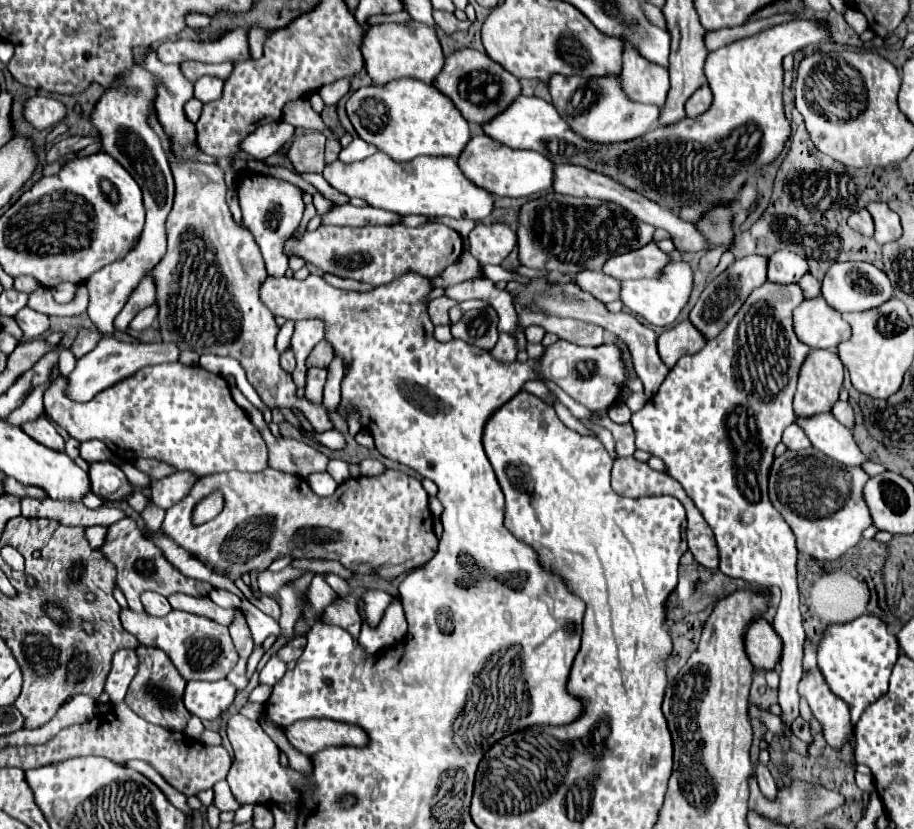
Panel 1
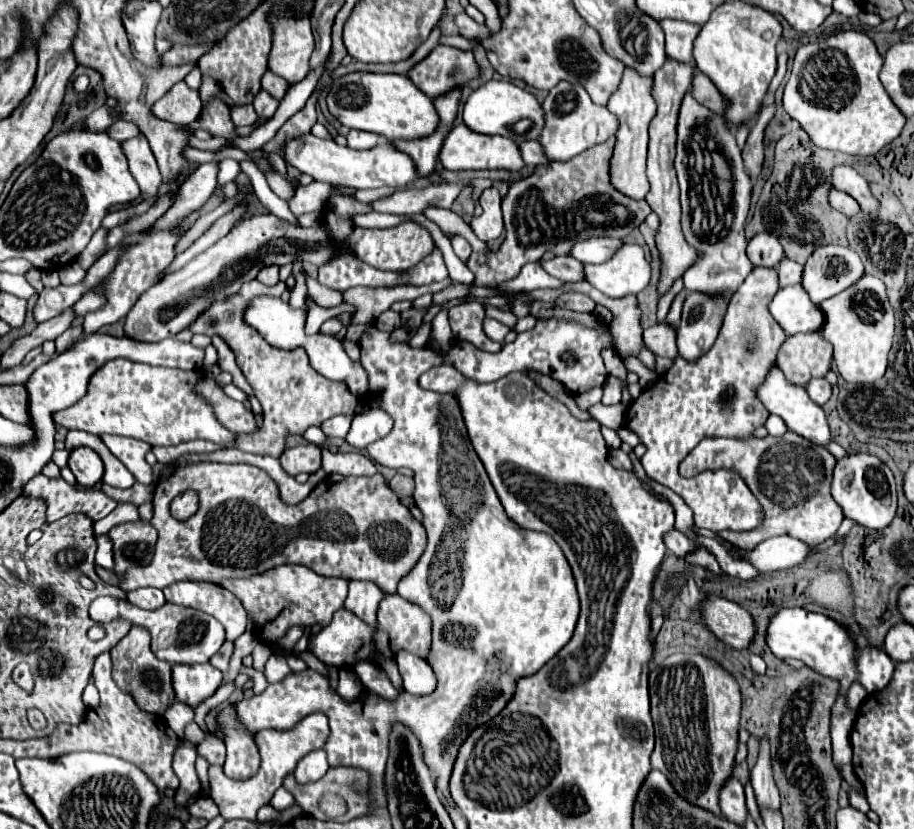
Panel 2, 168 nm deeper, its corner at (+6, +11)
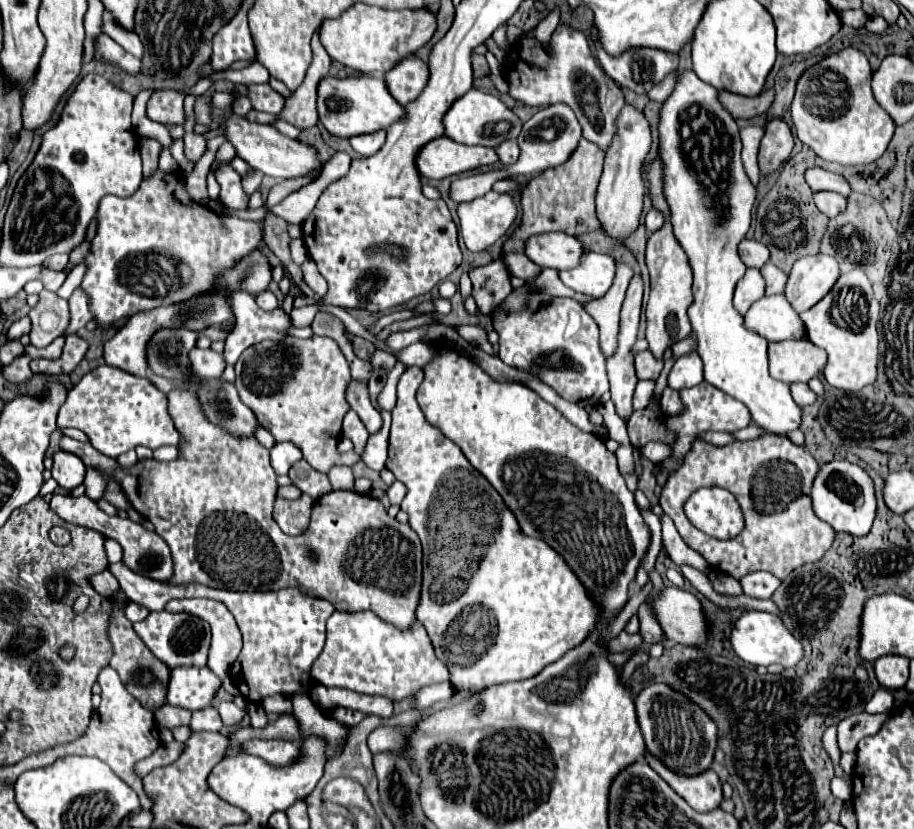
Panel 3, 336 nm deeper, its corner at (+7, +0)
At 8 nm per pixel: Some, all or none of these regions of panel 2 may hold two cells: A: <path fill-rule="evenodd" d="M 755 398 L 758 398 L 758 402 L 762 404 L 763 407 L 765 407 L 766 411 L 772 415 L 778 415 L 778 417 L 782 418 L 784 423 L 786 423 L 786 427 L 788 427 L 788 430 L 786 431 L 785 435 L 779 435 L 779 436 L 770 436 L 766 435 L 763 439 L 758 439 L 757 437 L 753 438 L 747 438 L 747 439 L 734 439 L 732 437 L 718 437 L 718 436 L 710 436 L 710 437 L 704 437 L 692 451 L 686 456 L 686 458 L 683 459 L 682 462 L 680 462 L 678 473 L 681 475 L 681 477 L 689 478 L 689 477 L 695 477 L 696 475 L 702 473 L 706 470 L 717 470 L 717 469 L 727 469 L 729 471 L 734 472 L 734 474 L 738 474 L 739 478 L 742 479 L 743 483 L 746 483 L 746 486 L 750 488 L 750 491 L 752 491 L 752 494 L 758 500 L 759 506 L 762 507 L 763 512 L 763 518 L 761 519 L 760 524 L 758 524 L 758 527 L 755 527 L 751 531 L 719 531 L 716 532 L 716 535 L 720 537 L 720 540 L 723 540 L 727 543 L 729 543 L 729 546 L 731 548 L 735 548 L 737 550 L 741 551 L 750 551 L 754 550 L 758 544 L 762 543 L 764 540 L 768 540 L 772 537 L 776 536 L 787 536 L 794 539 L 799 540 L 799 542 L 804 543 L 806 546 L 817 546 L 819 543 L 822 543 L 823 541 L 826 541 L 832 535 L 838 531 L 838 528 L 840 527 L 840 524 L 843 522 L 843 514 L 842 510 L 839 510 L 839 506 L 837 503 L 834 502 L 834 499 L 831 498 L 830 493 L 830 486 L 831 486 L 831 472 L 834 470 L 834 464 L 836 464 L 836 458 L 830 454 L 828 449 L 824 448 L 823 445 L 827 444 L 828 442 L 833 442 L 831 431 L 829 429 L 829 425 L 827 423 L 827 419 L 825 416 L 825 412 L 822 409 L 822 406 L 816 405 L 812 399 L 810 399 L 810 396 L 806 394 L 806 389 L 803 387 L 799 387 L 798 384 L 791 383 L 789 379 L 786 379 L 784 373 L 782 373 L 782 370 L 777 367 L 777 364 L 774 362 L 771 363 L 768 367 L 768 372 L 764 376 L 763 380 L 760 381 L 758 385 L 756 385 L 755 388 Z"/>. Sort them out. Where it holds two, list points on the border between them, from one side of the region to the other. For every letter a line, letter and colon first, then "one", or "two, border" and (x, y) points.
A: two, border (788, 430), (792, 430), (814, 443), (822, 445)

